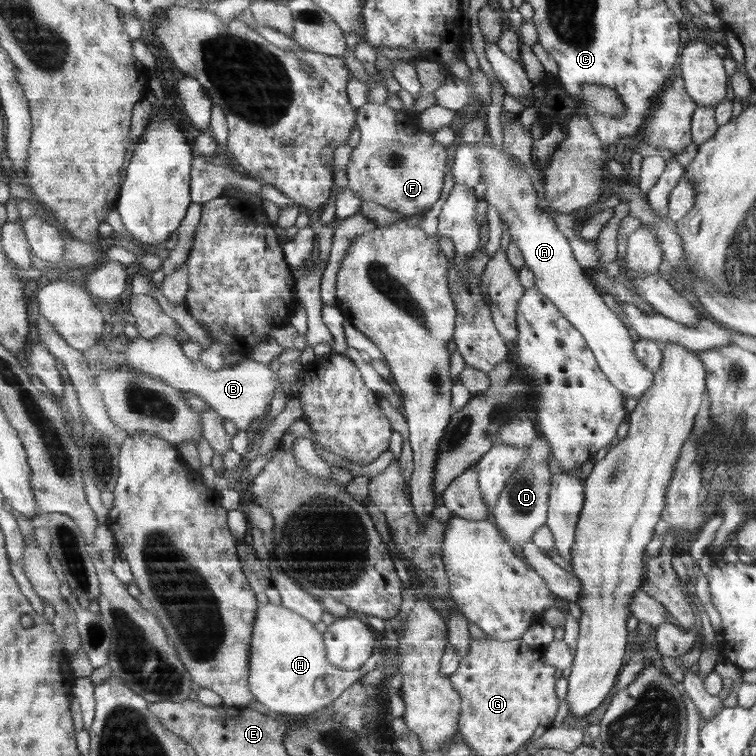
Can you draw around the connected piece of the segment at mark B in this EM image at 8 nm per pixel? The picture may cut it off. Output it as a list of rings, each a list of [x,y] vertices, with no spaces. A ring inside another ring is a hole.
[[[167,334],[157,336],[154,340],[146,340],[139,336],[129,340],[127,350],[124,352],[125,365],[137,373],[145,373],[151,377],[161,378],[169,386],[179,391],[199,396],[207,405],[215,409],[222,417],[232,420],[239,429],[251,431],[252,423],[265,417],[277,388],[283,386],[277,369],[262,362],[245,358],[235,366],[224,369],[211,370],[200,360],[191,360],[183,351],[182,344],[177,344]]]

